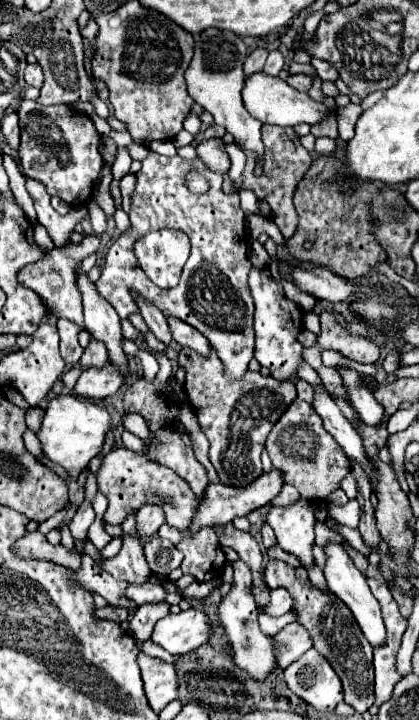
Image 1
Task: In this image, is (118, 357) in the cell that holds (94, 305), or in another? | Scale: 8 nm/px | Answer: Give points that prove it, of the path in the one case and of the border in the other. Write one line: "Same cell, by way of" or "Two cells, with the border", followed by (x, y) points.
Same cell, by way of (106, 337)

